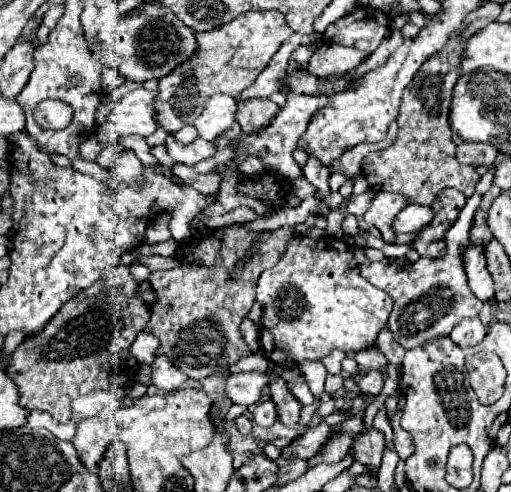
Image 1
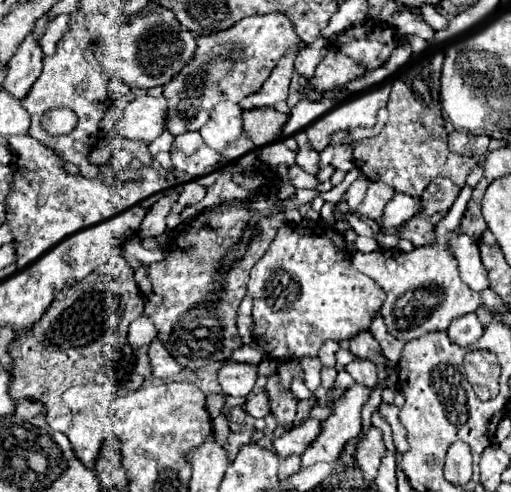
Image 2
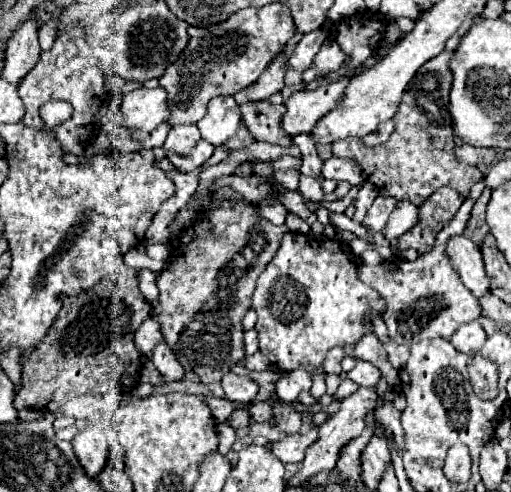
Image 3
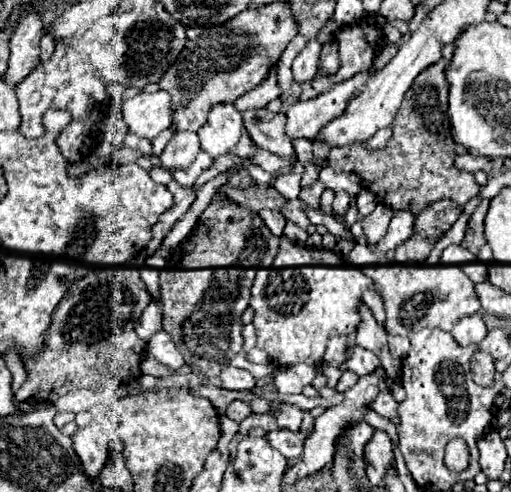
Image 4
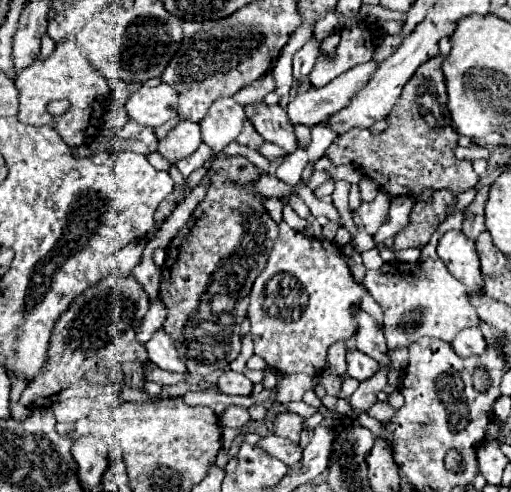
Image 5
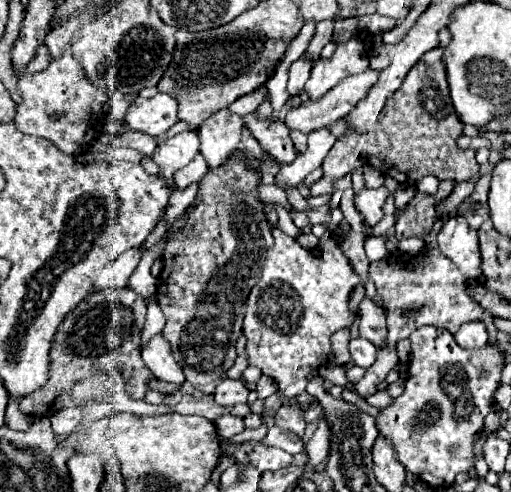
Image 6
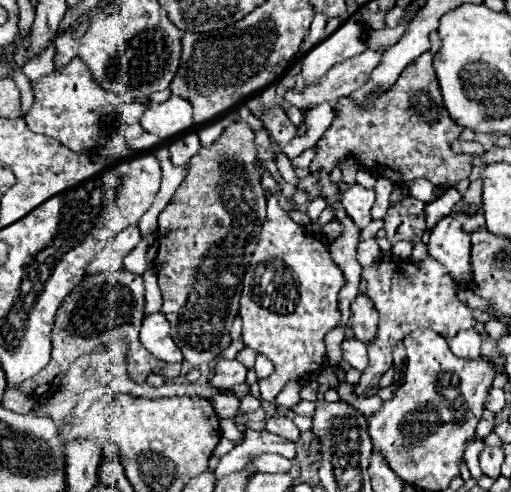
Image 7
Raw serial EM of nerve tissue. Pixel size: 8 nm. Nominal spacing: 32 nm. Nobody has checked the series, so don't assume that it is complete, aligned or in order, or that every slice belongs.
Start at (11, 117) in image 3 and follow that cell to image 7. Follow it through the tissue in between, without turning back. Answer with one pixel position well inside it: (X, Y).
(3, 97)

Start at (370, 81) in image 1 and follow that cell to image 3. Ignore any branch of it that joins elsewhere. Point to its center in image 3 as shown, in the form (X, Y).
(372, 98)

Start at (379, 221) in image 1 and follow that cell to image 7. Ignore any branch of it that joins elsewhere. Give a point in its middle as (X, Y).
(357, 201)

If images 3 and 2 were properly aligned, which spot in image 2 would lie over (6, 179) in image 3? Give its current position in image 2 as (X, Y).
(11, 187)

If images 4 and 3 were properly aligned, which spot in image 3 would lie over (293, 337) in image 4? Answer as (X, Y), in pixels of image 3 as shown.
(293, 344)

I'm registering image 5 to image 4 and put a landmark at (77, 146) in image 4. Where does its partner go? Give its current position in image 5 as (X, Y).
(78, 134)

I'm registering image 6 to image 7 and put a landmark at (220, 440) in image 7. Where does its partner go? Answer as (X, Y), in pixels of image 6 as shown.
(221, 457)

